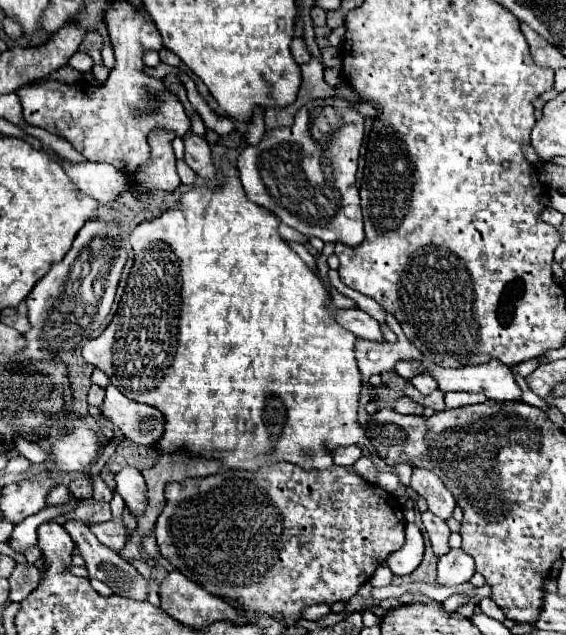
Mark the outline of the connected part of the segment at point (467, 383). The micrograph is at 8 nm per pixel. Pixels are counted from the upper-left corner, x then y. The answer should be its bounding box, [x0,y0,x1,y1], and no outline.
[426,359,520,401]

